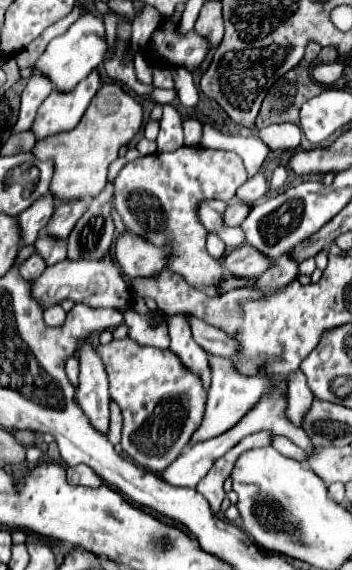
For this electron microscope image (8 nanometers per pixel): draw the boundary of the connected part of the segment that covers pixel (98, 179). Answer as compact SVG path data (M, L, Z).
M107 83L93 97L87 113L83 115L75 129L37 141L33 149L35 157L55 161L55 177L49 189L55 195L55 199L71 201L99 195L107 183L107 169L117 159L117 151L137 135L141 123L143 123L141 103L127 95L121 89L121 85Z

